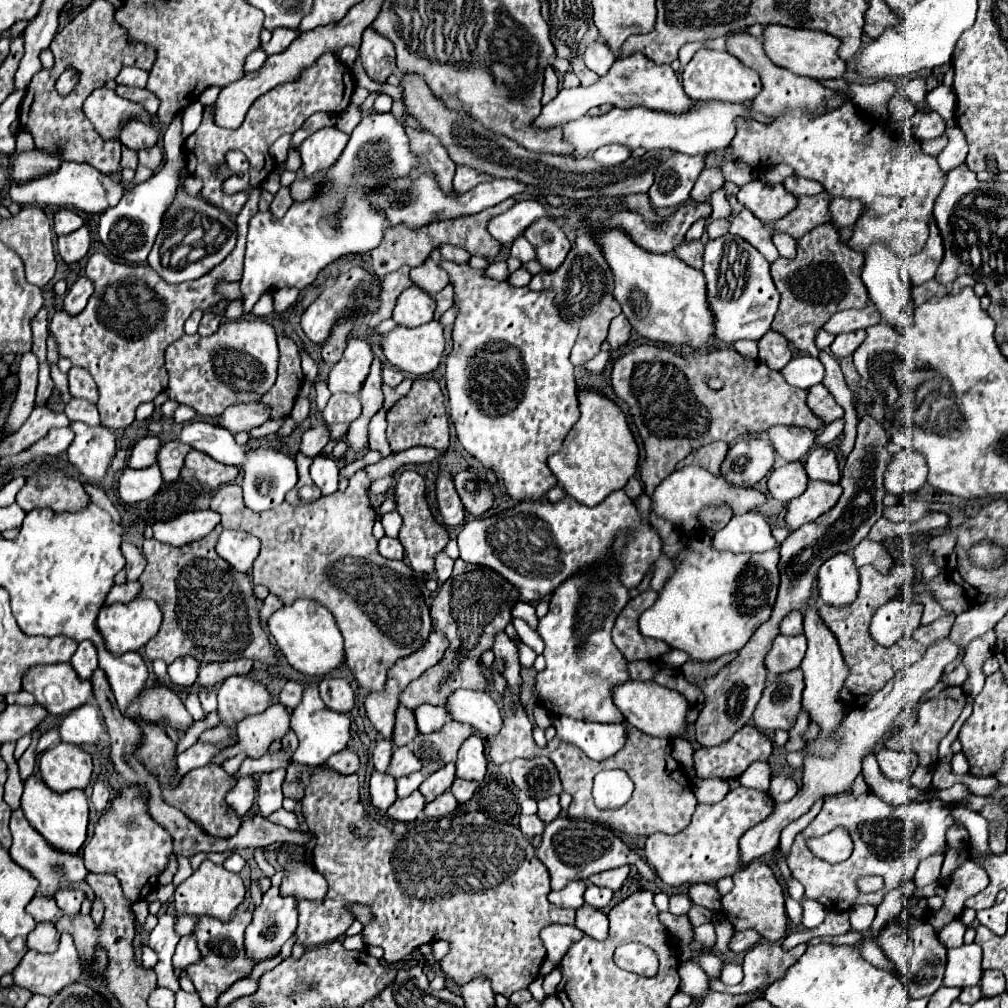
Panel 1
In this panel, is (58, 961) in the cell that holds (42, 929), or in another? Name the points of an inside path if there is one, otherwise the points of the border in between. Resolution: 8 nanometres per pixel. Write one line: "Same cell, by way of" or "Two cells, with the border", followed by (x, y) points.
Two cells, with the border (28, 950), (34, 950), (35, 952), (40, 952), (41, 954), (53, 954), (53, 952), (56, 952), (58, 950), (60, 944), (60, 935)

